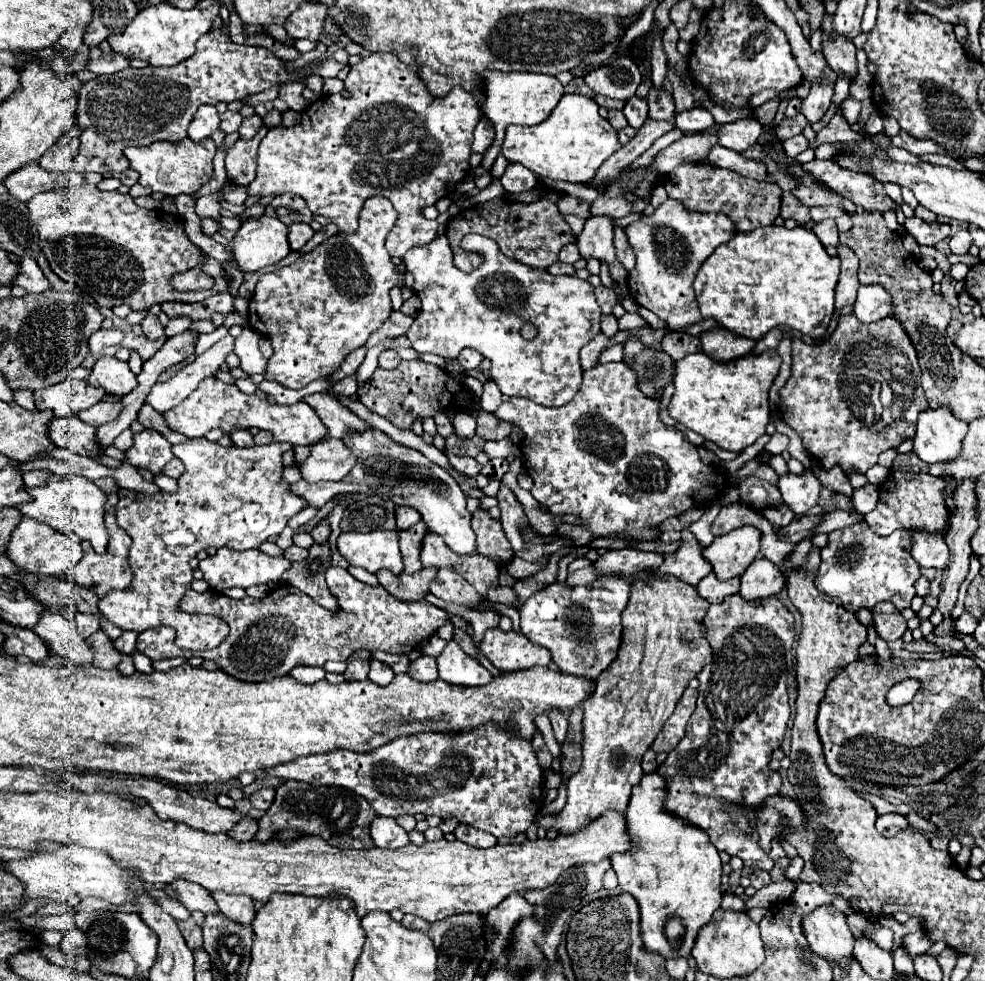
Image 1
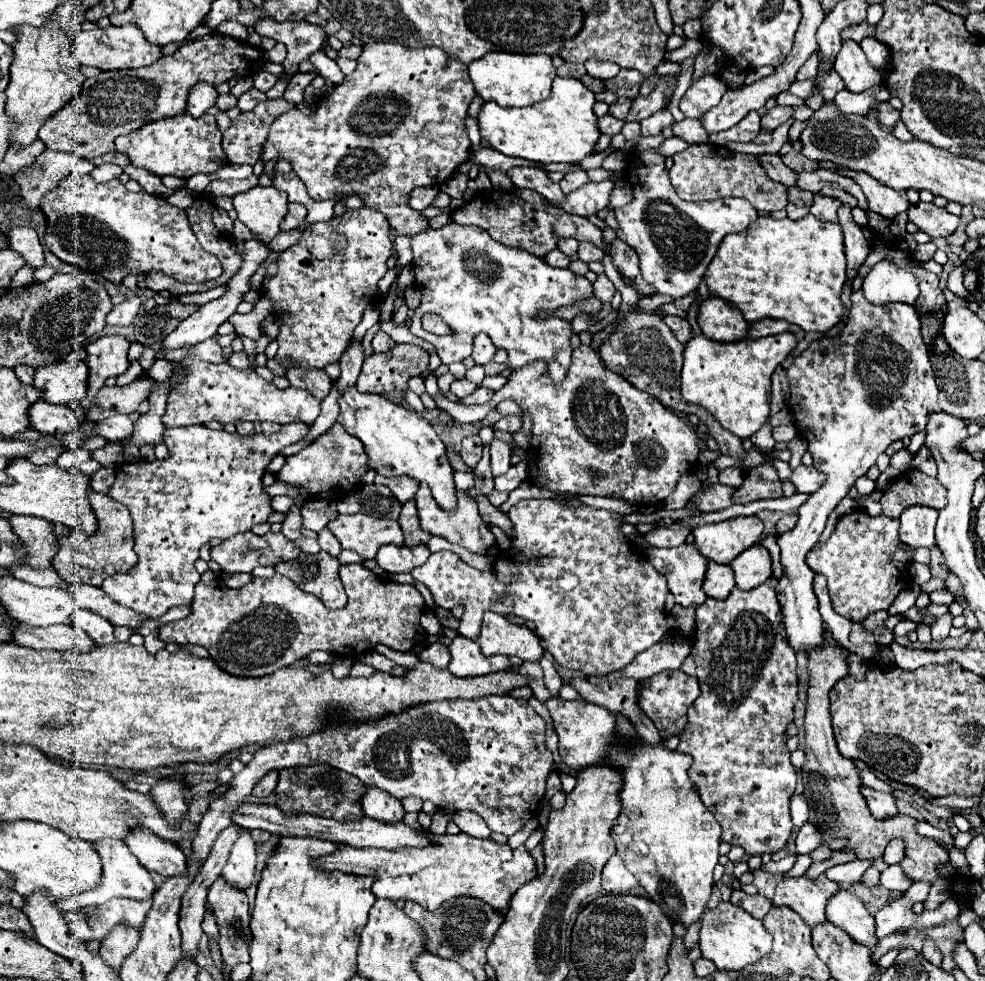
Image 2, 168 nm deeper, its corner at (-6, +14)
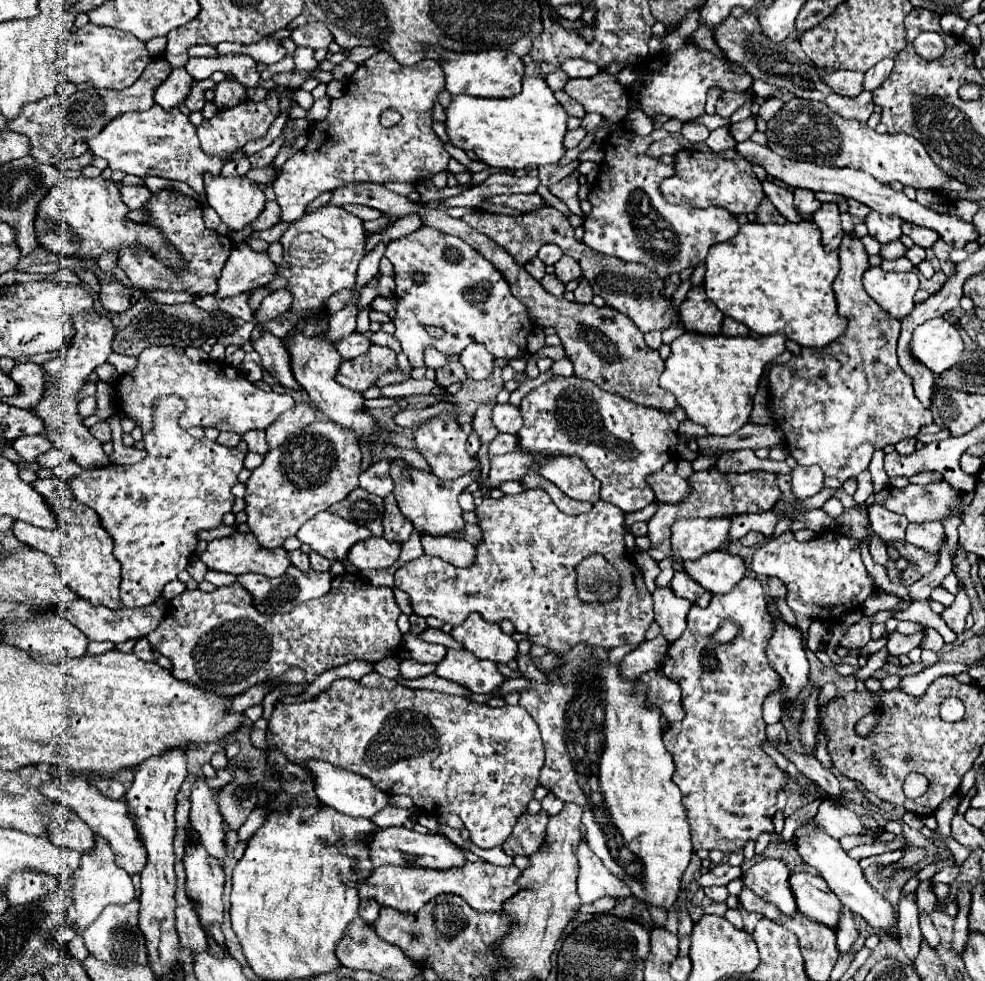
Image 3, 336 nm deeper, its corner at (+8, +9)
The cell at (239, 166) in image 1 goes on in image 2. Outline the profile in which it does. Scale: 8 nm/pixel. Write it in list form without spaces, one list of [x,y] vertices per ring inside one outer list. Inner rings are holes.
[[[285,98],[265,100],[251,112],[241,112],[223,132],[223,152],[231,164],[255,164],[261,158],[267,132],[277,116],[291,110]]]

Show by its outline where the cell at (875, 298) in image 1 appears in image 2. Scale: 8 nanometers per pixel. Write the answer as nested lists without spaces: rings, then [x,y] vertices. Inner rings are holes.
[[[883,260],[865,276],[863,292],[873,304],[903,302],[913,306],[919,296],[919,280],[909,270]]]

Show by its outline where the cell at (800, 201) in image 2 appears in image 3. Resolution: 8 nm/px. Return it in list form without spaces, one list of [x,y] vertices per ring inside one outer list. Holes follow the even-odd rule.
[[[763,199],[757,209],[757,221],[759,223],[785,223],[787,219],[781,213],[777,213],[777,209],[773,209],[773,203],[769,199]]]

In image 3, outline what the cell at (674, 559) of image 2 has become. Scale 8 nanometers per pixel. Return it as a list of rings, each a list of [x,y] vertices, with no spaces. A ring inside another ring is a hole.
[[[655,587],[653,591],[655,601],[655,621],[661,625],[661,633],[675,641],[685,631],[685,617],[691,609],[691,603],[673,595],[673,589],[667,587]]]

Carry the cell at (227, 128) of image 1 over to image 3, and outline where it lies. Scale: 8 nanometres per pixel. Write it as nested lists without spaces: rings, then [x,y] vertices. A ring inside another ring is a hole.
[[[195,81],[193,89],[191,89],[191,95],[185,101],[185,105],[191,111],[201,111],[205,107],[205,103],[207,103],[207,99],[205,99],[205,87],[203,85],[205,85],[205,81]]]

